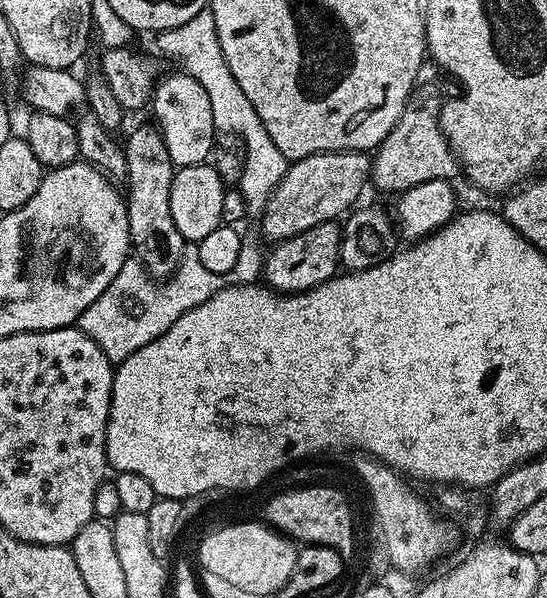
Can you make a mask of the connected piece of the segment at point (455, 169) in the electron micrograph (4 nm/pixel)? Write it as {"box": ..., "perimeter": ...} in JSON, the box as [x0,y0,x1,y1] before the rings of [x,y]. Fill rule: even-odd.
{"box":[370,81,461,195],"perimeter":[[[425,81],[411,90],[411,97],[401,111],[401,119],[397,119],[393,131],[389,131],[387,138],[374,150],[370,184],[376,185],[383,193],[398,195],[421,183],[451,181],[461,173],[461,166],[439,122],[439,89],[433,82]]]}

